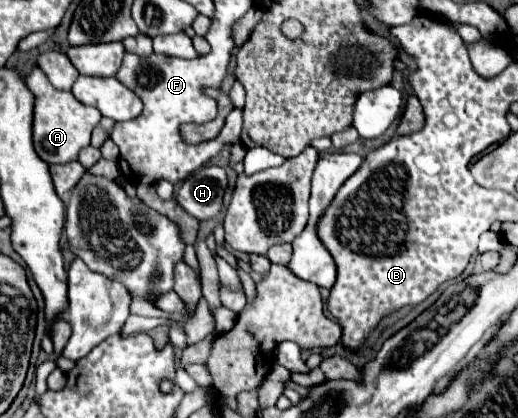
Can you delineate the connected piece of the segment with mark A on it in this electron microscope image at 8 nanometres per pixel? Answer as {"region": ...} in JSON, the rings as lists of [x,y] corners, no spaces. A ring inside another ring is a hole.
{"region":[[[33,67],[25,77],[27,89],[35,95],[35,117],[33,117],[33,145],[37,155],[45,163],[69,163],[77,159],[77,153],[89,145],[93,127],[101,121],[101,113],[95,107],[87,107],[77,101],[69,91],[57,91],[47,75]]]}

